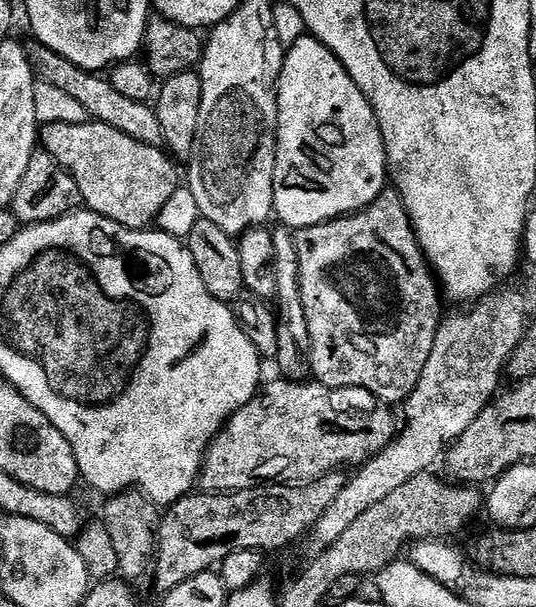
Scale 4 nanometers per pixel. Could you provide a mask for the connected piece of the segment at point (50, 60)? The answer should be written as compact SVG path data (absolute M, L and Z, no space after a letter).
M32 41L27 44L26 50L37 80L54 85L54 89L62 89L62 93L74 97L74 101L79 101L81 105L85 106L88 115L95 122L110 125L114 129L126 133L128 137L134 137L140 143L151 147L164 147L162 125L158 122L156 108L151 102L130 101L130 97L126 97L123 93L118 93L118 89L114 89L111 78L94 71L87 71L66 61L66 57L54 53L54 49L50 49L46 45Z

